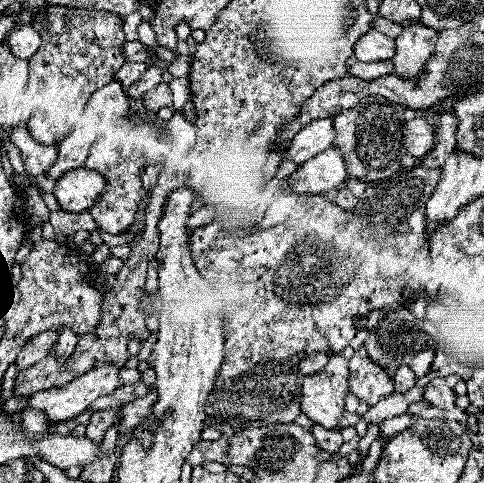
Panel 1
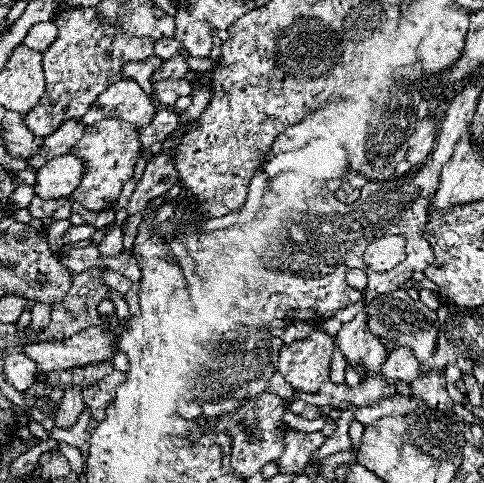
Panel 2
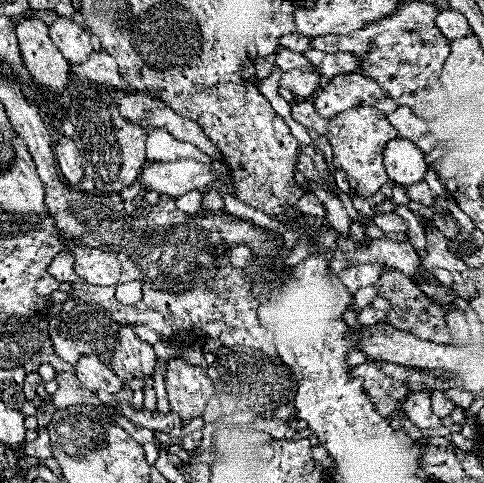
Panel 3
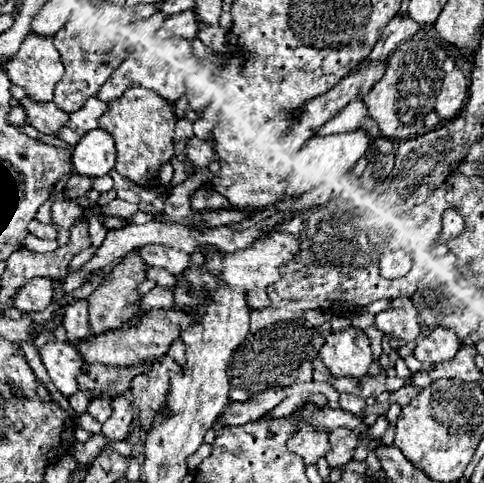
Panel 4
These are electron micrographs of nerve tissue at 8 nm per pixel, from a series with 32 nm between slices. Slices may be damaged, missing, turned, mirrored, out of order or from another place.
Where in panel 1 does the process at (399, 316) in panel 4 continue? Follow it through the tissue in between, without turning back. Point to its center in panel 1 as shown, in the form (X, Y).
(368, 382)

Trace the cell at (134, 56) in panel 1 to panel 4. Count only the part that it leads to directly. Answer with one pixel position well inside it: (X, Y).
(177, 4)

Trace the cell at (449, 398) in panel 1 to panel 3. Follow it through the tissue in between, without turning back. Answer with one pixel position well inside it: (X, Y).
(69, 391)

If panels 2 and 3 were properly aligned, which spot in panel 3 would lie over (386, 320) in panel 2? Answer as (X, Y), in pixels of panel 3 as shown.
(102, 333)

